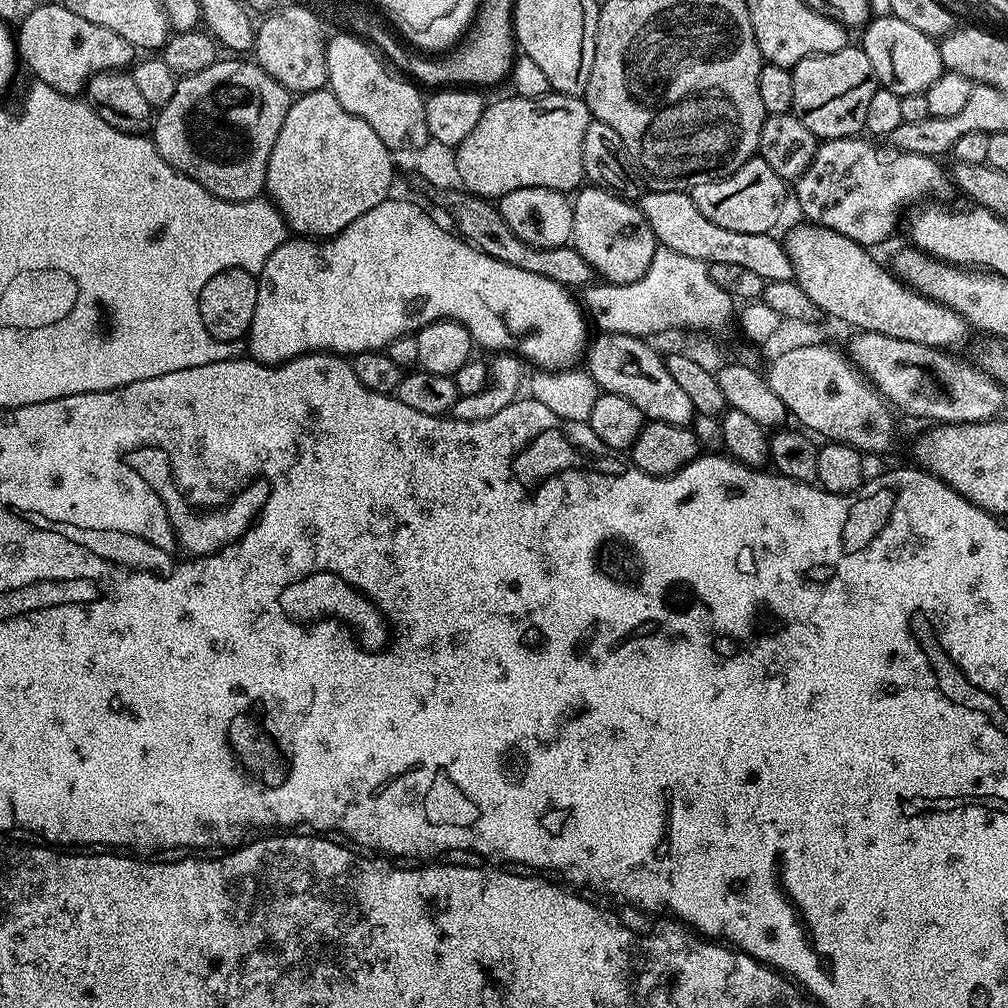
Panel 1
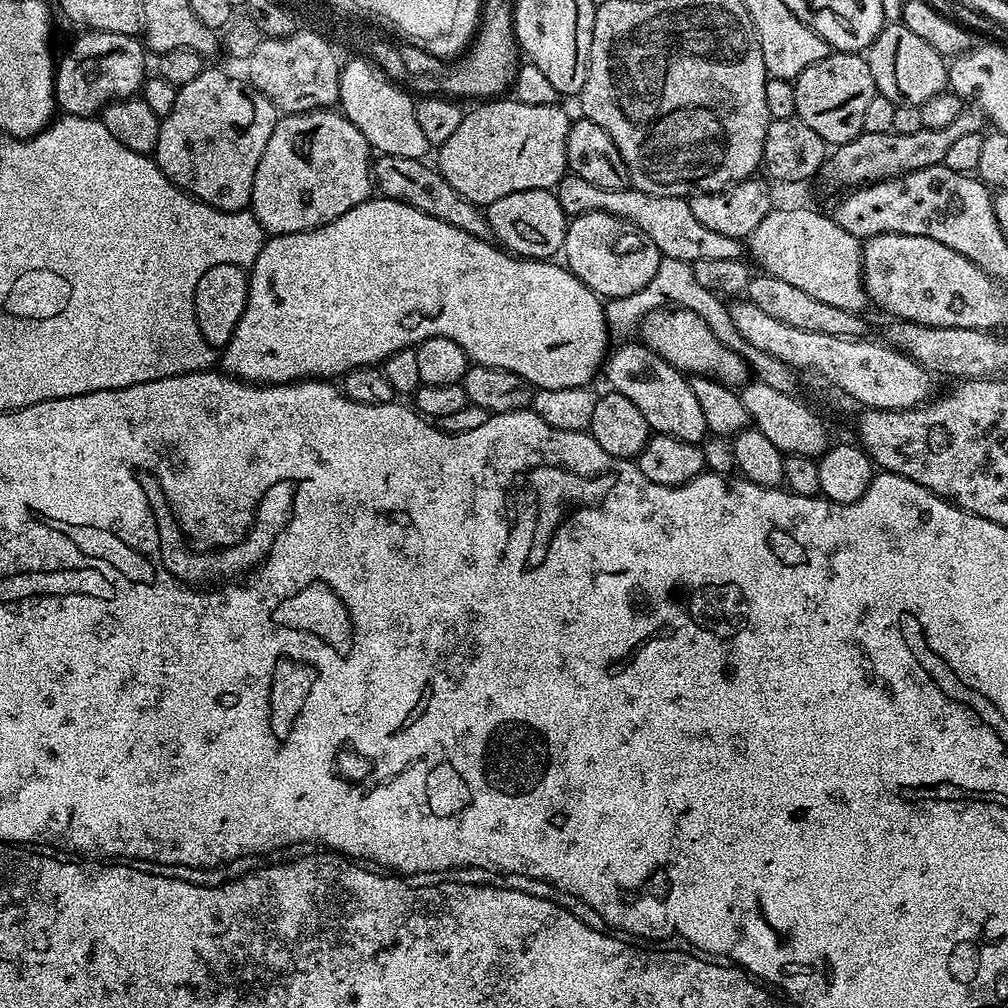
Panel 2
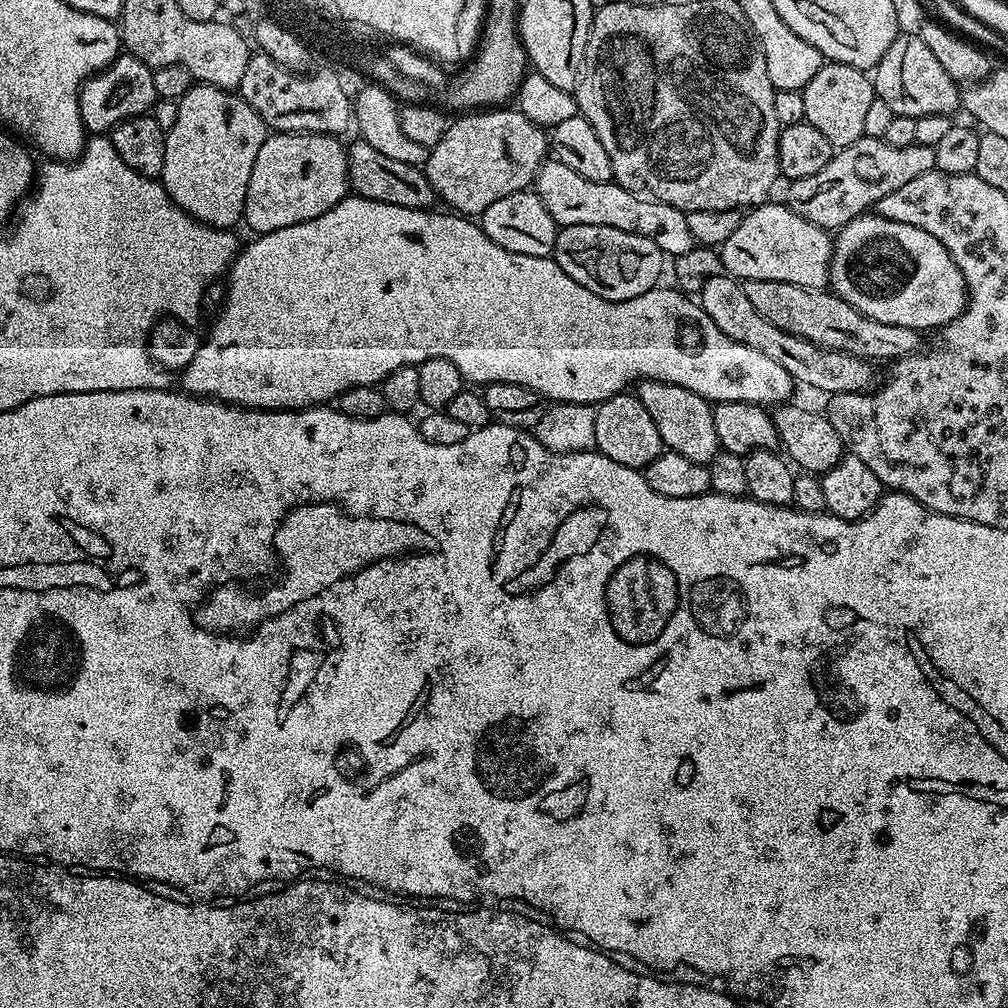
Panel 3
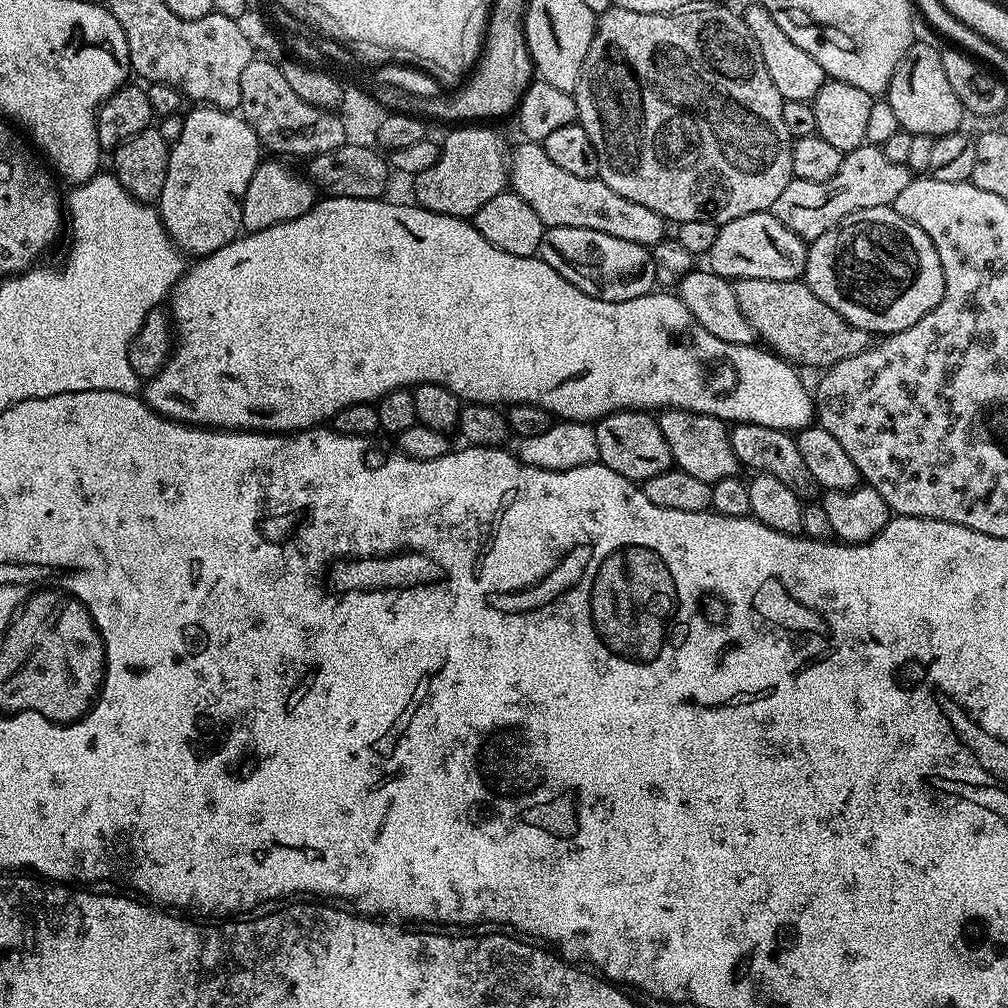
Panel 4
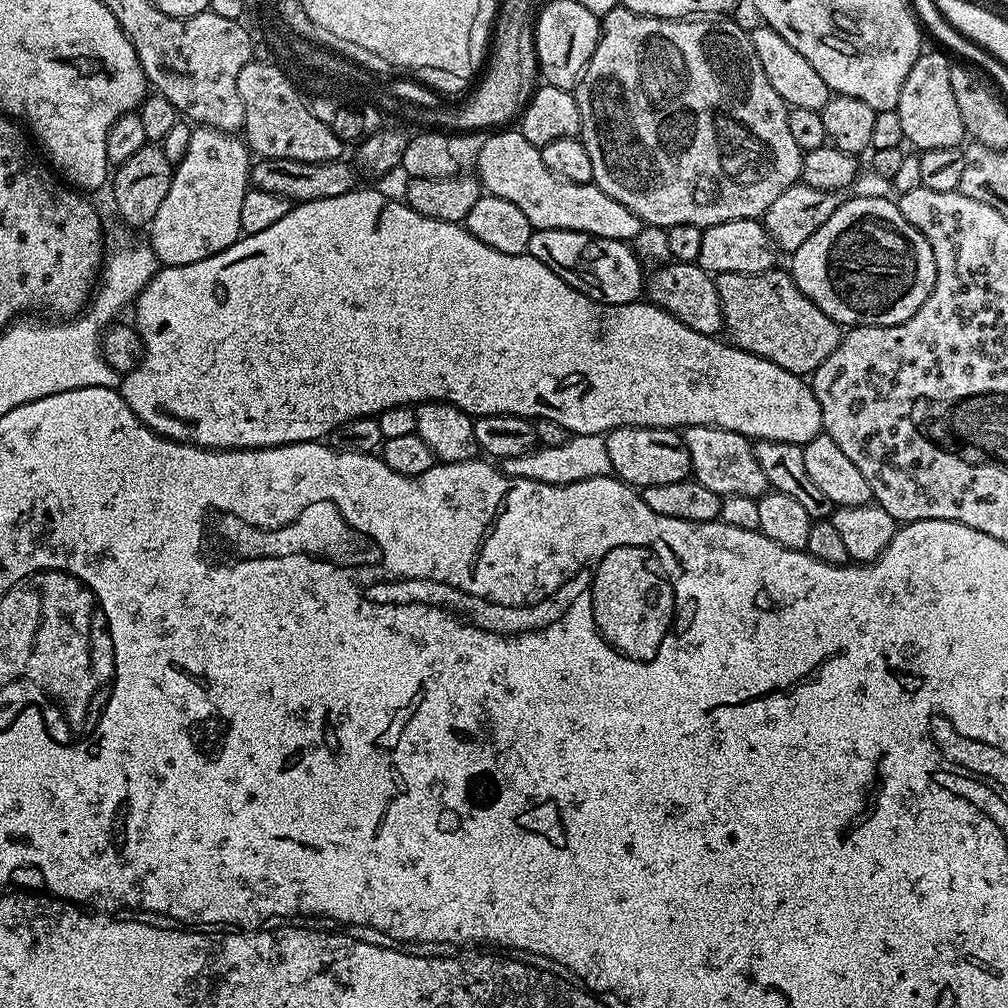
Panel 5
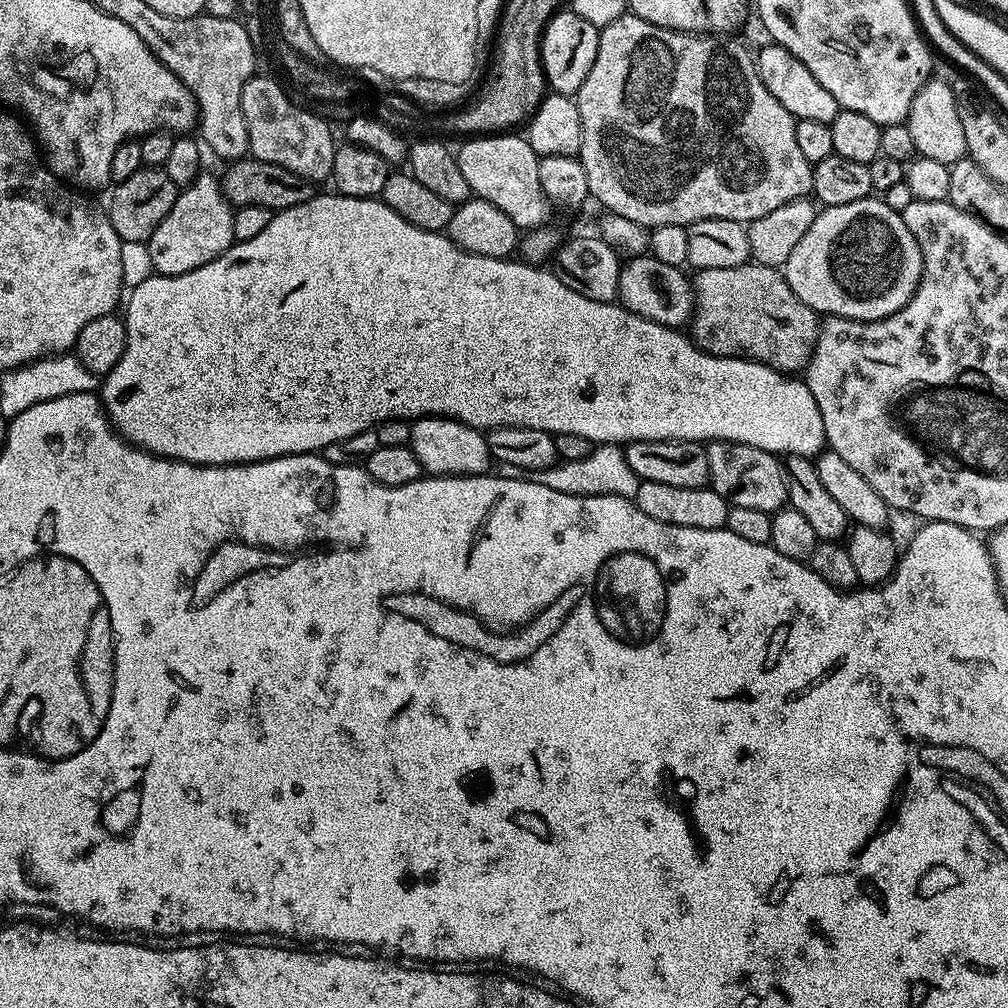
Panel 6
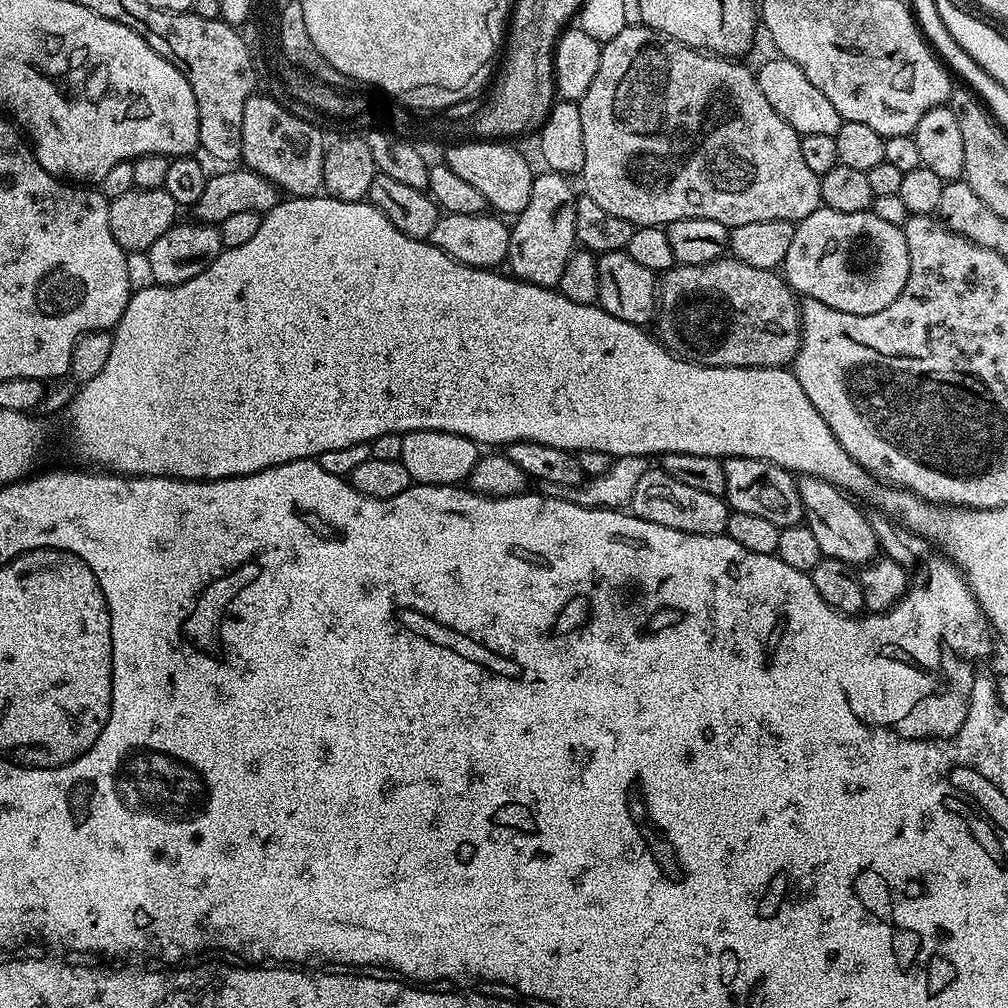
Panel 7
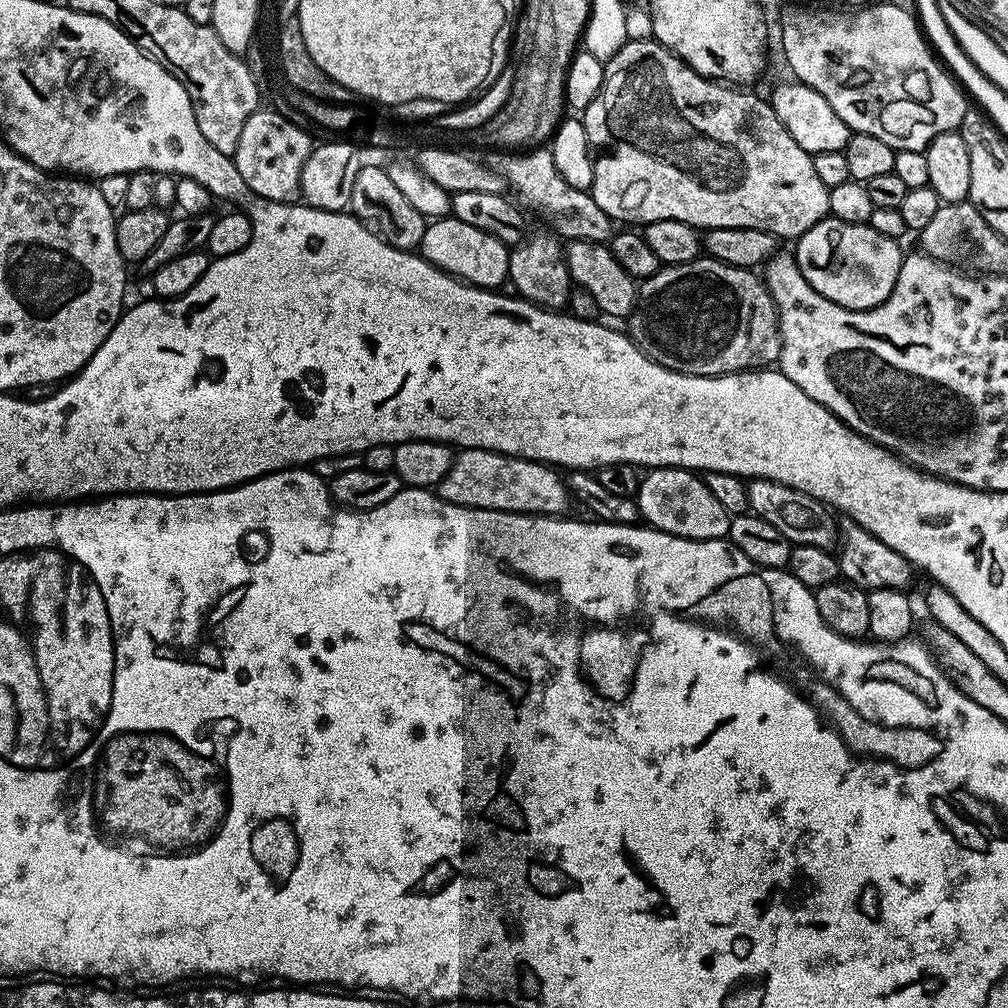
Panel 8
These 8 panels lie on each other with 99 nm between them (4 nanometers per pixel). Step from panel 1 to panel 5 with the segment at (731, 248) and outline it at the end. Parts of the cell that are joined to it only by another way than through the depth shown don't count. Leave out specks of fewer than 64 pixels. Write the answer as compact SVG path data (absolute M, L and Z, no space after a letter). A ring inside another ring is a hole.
M508 130L485 135L488 137L484 145L476 152L474 172L487 195L514 202L514 206L526 214L533 229L574 230L625 242L640 233L642 222L633 212L626 210L622 202L610 198L597 184L575 184L572 180L560 179L548 169L546 162L542 162L537 145L526 142L518 130L504 131Z

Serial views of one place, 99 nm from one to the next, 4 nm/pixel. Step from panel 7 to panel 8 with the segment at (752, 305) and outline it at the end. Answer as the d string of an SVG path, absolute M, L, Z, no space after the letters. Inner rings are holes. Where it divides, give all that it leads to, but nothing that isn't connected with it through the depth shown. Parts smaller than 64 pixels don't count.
M697 258L689 264L669 264L661 266L650 278L646 278L638 288L638 306L633 308L627 317L626 331L632 341L644 351L654 362L666 366L675 372L690 374L691 376L725 376L731 372L746 372L749 370L764 370L775 365L780 358L780 315L776 312L776 303L772 301L772 295L763 279L751 268L735 268L729 264L723 264L720 260L711 258Z

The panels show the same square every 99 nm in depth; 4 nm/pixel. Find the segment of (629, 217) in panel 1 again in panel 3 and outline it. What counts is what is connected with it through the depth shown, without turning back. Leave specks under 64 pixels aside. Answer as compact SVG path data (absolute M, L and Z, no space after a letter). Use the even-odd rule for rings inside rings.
M566 226L560 228L556 234L556 250L554 259L574 282L586 286L598 298L607 300L629 300L638 298L638 294L646 294L652 288L661 283L660 275L666 272L666 254L650 238L642 238L642 234L637 232L627 232L626 230L614 230L614 226Z

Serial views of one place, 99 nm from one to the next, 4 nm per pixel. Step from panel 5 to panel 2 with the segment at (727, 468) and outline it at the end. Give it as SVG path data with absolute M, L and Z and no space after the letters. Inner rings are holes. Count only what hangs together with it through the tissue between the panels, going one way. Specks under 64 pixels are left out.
M643 342L624 344L615 352L616 349L606 364L607 387L630 398L630 402L634 402L638 410L642 410L653 433L673 436L691 444L700 444L709 435L702 406L698 398L694 398L691 379L685 373L670 366L670 362L666 362Z

